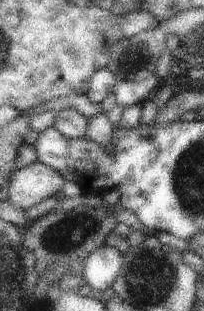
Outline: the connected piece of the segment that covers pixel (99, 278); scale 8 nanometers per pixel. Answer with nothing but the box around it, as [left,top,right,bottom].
[82,246,123,295]

